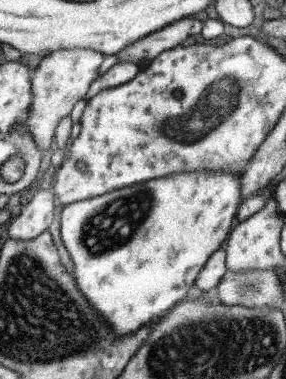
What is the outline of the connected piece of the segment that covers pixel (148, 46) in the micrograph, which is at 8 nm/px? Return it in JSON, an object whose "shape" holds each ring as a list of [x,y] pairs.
{"shape":[[[182,19],[159,29],[155,33],[135,41],[131,45],[125,46],[125,49],[119,50],[116,54],[118,62],[135,63],[141,58],[152,59],[156,54],[169,50],[175,45],[179,45],[182,40],[191,34],[200,32],[202,22],[197,19]]]}

